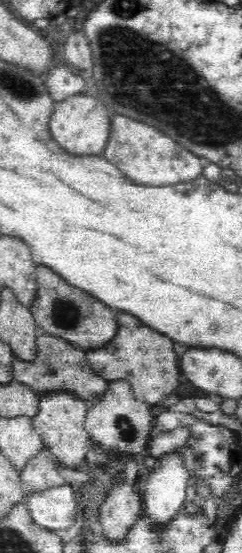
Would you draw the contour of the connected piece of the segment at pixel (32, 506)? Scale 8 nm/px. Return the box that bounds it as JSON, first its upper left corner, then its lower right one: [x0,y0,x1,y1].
[26,482,77,535]

